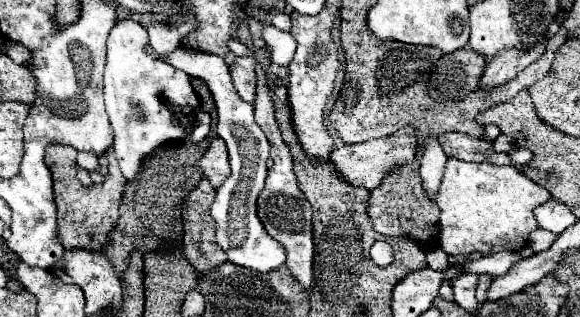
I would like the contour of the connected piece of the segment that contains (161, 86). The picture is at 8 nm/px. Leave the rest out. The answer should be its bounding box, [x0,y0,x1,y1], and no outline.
[104,19,200,179]

